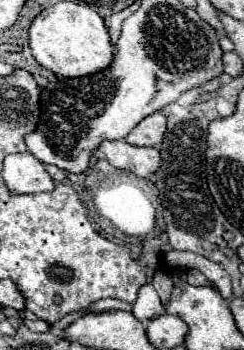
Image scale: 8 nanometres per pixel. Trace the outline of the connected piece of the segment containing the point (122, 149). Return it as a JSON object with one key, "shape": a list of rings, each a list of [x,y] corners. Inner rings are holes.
{"shape":[[[104,141],[100,151],[106,155],[108,163],[122,171],[132,171],[138,177],[150,177],[160,169],[162,157],[154,147],[134,147],[126,141]]]}

